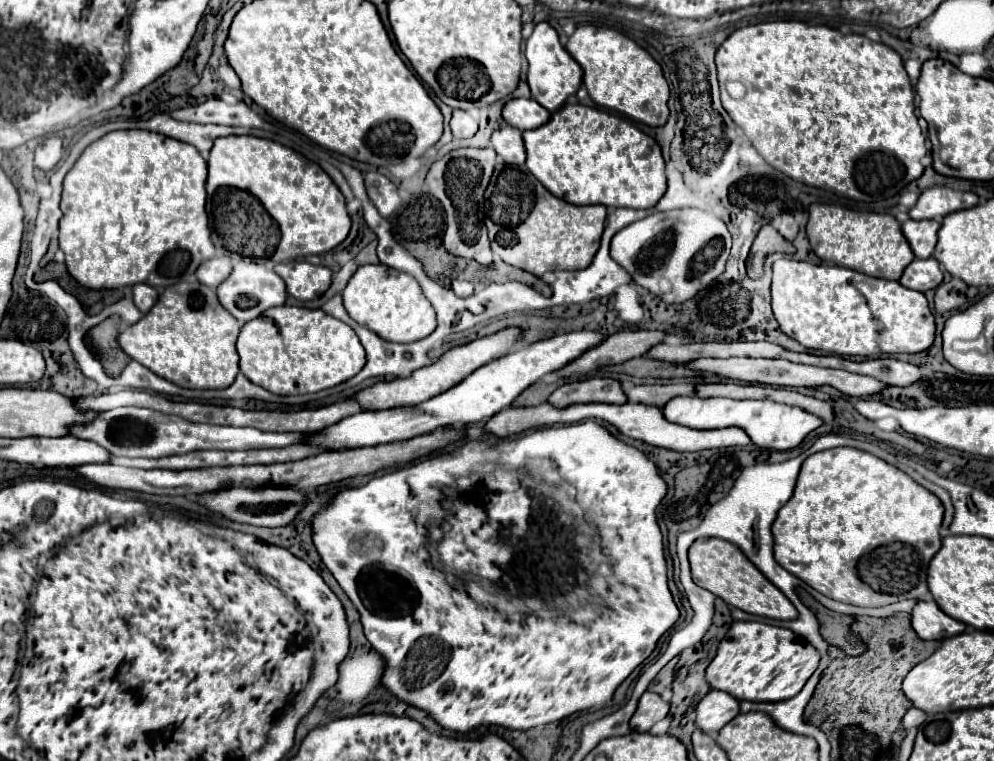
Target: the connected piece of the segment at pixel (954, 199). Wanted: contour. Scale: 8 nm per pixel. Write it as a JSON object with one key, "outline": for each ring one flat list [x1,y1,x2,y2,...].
{"outline":[[934,185,920,193,918,203,910,211,910,217,912,219,946,217,948,213,960,211,964,207,972,207,976,203,978,203,978,199,974,197,974,193,964,193,964,191,956,191,950,187]]}

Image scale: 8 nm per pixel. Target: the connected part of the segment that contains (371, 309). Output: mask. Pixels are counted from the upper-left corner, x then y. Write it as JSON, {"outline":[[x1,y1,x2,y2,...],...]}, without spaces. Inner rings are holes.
{"outline":[[364,265,358,267,354,277,350,277,344,295,344,307,348,315,362,327,374,331,386,341,412,343,416,339,428,337,436,329,436,313,430,301,420,291,418,281,402,271,386,265]]}

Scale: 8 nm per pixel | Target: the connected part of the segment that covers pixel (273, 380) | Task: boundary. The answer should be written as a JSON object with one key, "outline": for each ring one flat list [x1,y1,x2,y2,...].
{"outline":[[292,305,266,309,266,313,248,321,240,331,236,349,240,371,252,383,276,395,304,395,330,389,352,379,366,365,364,347,352,327,322,309]]}

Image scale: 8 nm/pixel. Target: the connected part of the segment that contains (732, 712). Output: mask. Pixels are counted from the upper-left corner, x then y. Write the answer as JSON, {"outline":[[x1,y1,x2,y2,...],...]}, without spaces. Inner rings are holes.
{"outline":[[710,689,696,705,696,725,706,733,718,733,740,713,738,701,724,691]]}

